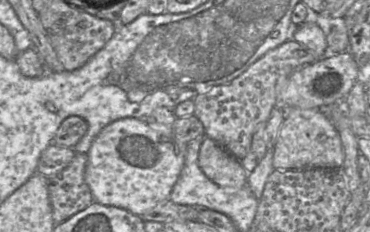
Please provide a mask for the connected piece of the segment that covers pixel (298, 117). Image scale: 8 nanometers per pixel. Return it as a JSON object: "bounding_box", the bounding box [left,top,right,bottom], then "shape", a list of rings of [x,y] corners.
{"bounding_box":[274,108,344,170],"shape":[[[290,108],[279,130],[274,146],[275,170],[324,168],[341,170],[344,150],[340,135],[329,117],[320,109]]]}

